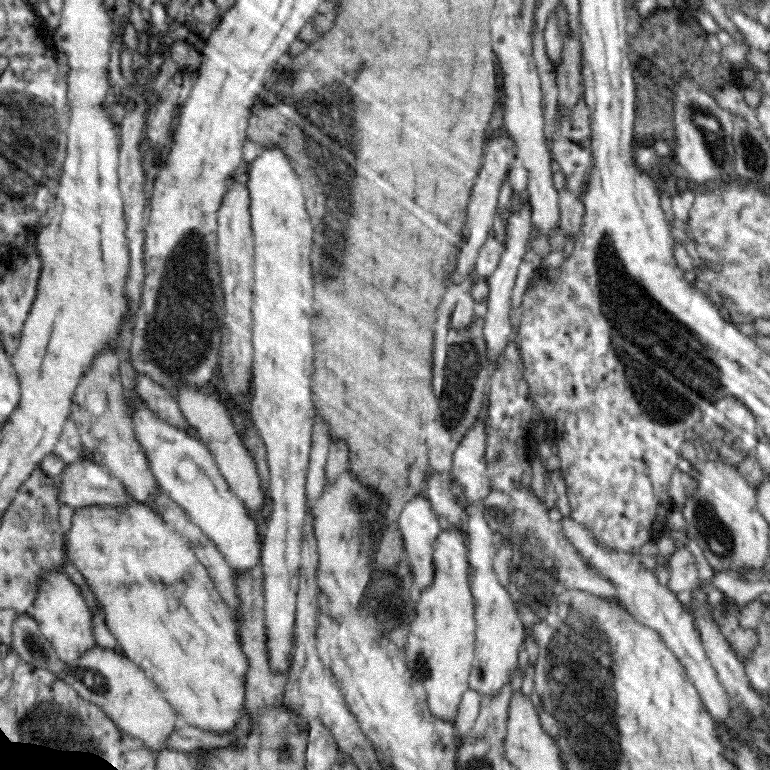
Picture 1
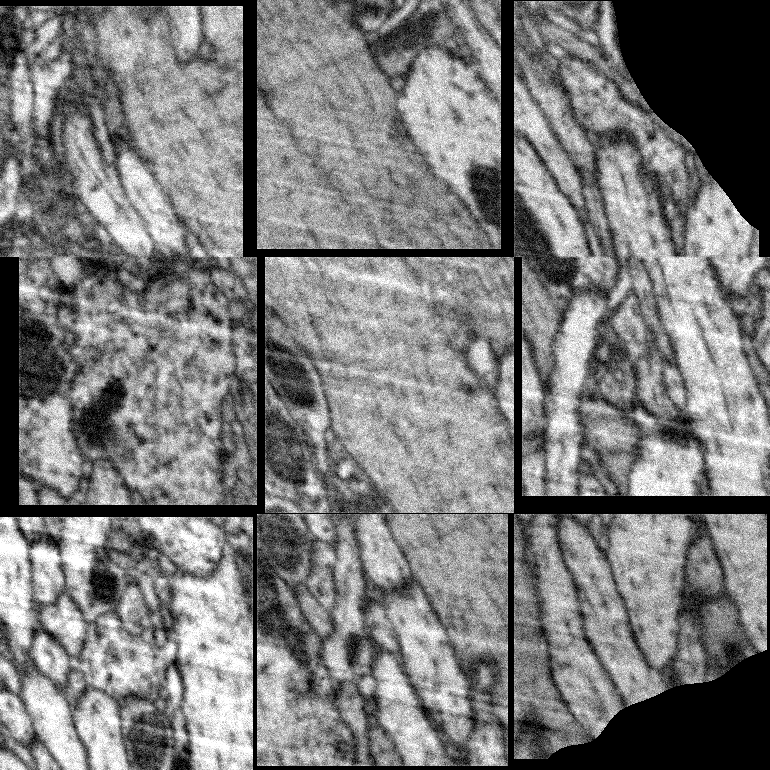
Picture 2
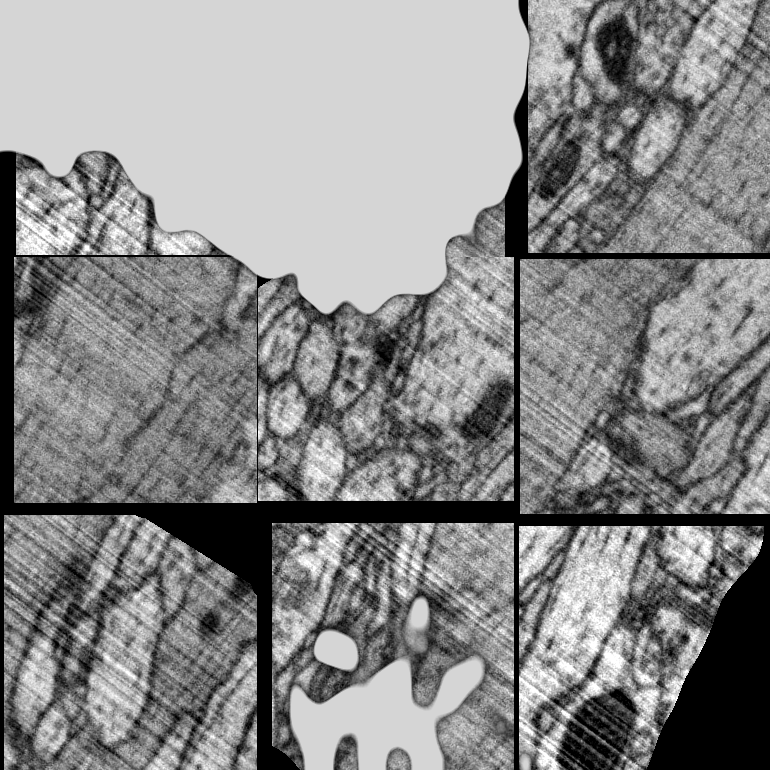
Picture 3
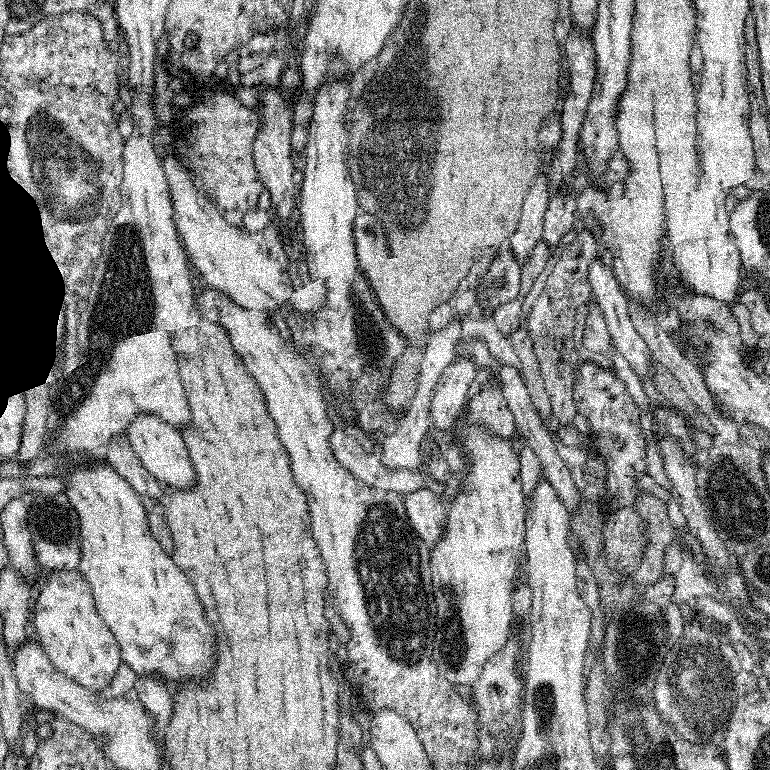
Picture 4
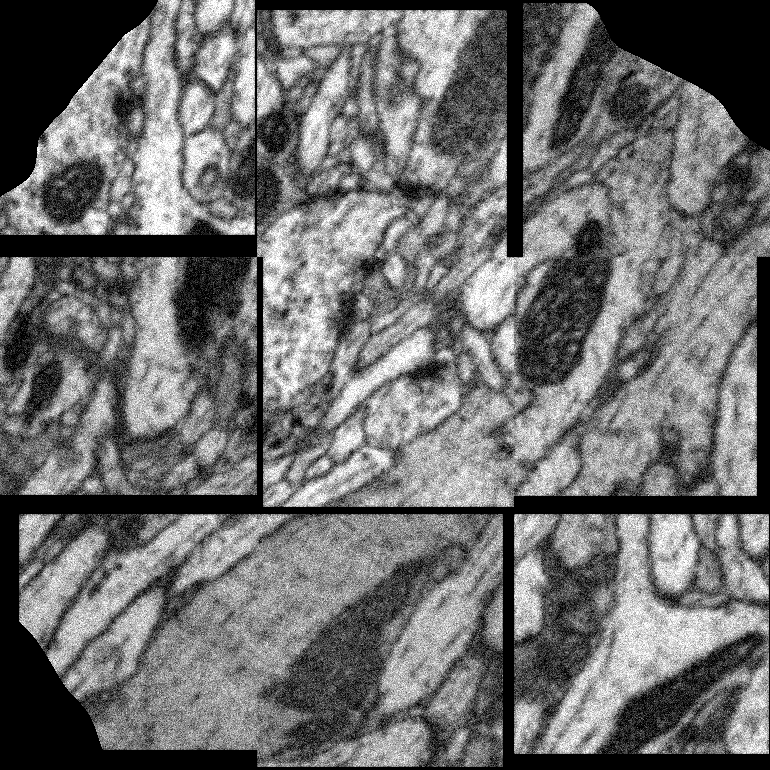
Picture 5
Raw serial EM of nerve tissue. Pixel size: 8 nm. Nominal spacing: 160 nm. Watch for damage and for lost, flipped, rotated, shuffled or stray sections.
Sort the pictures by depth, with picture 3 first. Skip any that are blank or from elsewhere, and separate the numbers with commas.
3, 2, 1, 5, 4

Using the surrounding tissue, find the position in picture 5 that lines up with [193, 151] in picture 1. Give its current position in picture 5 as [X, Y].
[464, 730]

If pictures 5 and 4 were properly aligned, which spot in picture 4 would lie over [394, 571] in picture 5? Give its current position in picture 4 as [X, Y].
[374, 295]

